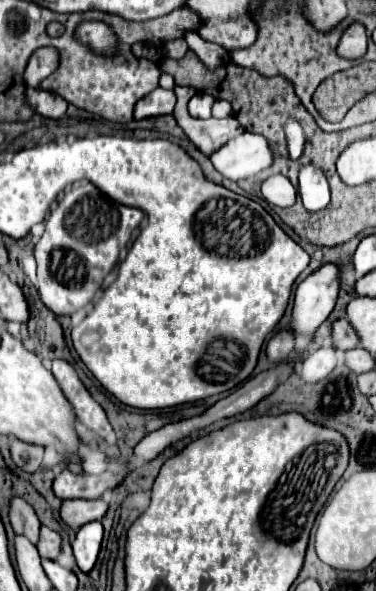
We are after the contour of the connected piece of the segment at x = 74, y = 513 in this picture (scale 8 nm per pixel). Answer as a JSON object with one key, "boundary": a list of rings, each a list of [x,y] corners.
{"boundary":[[[70,499],[70,501],[62,501],[60,507],[60,515],[64,519],[64,523],[72,529],[80,529],[82,525],[90,523],[90,521],[100,521],[108,511],[108,503],[104,499]]]}

